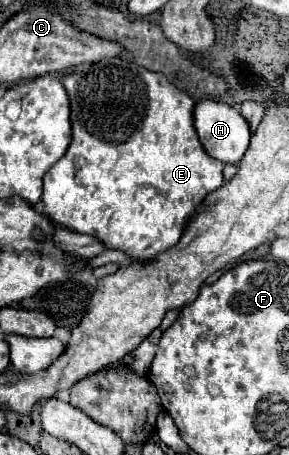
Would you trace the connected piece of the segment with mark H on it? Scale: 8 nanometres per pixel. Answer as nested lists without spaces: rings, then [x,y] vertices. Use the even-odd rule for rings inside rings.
[[[216,100],[196,102],[194,126],[196,126],[196,132],[198,132],[200,142],[206,148],[206,152],[212,158],[220,160],[222,164],[238,164],[242,160],[244,152],[248,150],[248,142],[250,142],[250,134],[252,134],[250,126],[248,126],[246,118],[226,102],[216,102]]]

